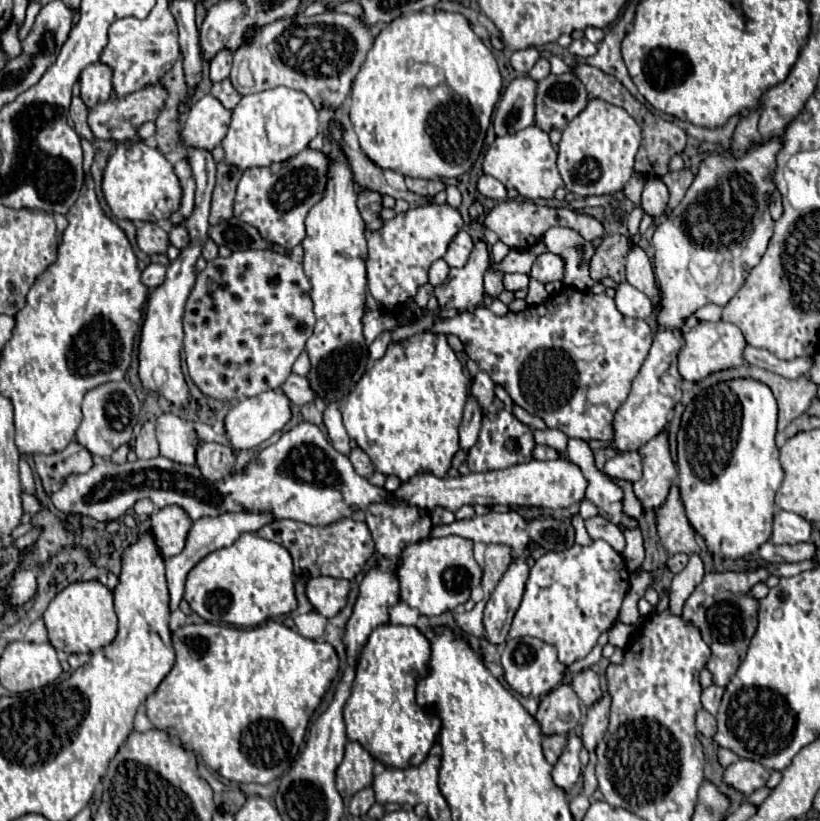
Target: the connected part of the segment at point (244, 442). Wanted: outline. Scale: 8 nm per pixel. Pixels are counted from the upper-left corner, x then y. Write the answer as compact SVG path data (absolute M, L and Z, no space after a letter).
M268 390L268 392L246 398L246 400L238 402L236 406L232 406L224 418L224 428L226 428L226 436L230 440L230 446L234 450L246 450L246 448L260 446L274 432L280 432L284 428L284 424L290 420L290 416L292 416L290 400L286 400L286 396L282 396L282 392L278 392L278 390Z

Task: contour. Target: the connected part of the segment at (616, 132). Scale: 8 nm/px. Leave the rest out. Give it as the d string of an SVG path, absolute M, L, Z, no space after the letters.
M594 98L562 132L558 144L558 170L566 188L578 196L614 194L634 174L634 156L640 146L636 120L620 106Z

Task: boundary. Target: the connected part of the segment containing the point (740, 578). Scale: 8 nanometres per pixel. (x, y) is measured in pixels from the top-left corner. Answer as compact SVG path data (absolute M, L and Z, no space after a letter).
M758 568L754 572L724 572L724 574L706 574L704 582L694 588L694 592L684 602L682 618L696 624L702 632L704 642L712 650L712 658L708 662L708 670L714 676L714 684L726 686L734 672L738 670L738 664L742 660L742 654L748 646L748 640L752 638L752 632L758 626L758 602L746 592L756 584L764 582L768 578L766 568Z

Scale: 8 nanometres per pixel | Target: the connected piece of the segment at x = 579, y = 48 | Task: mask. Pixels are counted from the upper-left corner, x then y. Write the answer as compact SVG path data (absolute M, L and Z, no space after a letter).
M580 38L580 40L572 40L572 44L568 46L568 52L576 54L576 56L592 56L596 52L596 46L590 40Z

